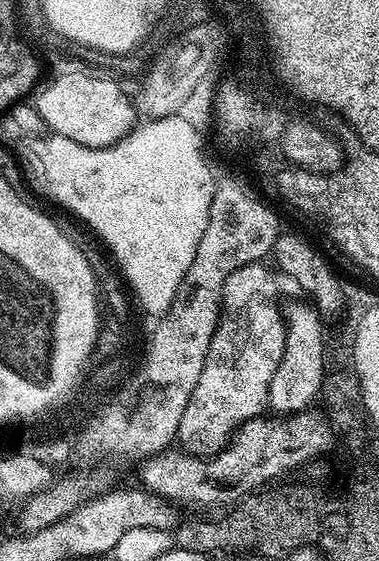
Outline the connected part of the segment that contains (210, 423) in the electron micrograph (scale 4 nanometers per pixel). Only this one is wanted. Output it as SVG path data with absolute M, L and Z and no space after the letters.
M263 261L241 265L241 269L233 269L233 273L229 273L225 281L221 300L222 318L211 339L211 348L201 369L201 377L189 397L189 405L185 405L185 413L181 413L177 439L184 448L192 452L218 452L227 446L234 432L238 431L244 423L262 416L268 406L271 382L283 359L287 327L283 324L281 302L279 303L279 283L275 280L276 272L274 270L271 272L267 265Z

